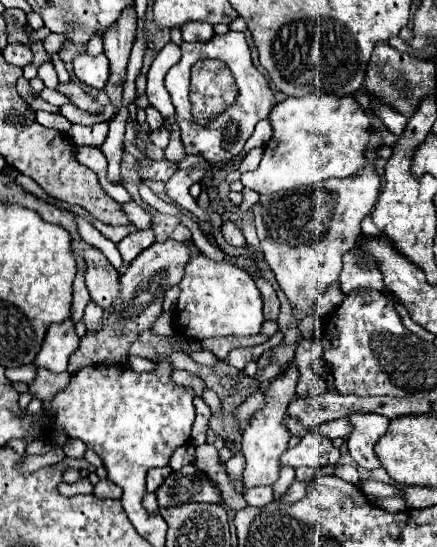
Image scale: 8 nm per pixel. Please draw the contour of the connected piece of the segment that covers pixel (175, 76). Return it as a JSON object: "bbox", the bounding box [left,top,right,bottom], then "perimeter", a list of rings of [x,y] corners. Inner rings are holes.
{"bbox":[165,32,275,166],"perimeter":[[[227,32],[221,36],[215,34],[211,40],[207,40],[203,44],[197,44],[197,42],[187,44],[185,42],[181,46],[181,52],[183,52],[181,60],[165,76],[165,88],[171,94],[171,100],[175,106],[175,118],[181,128],[181,140],[185,144],[185,150],[187,150],[187,154],[199,154],[211,166],[227,164],[229,160],[233,160],[235,156],[241,154],[247,138],[255,130],[255,124],[269,116],[271,108],[275,106],[275,94],[271,92],[263,74],[251,64],[251,52],[249,52],[243,32]],[[203,58],[223,60],[227,64],[227,68],[231,70],[231,74],[235,76],[235,82],[239,88],[239,98],[233,104],[233,108],[227,110],[227,114],[221,114],[215,120],[211,120],[211,124],[205,128],[195,124],[195,120],[191,116],[191,104],[189,104],[189,70],[197,60],[203,60]]]}

